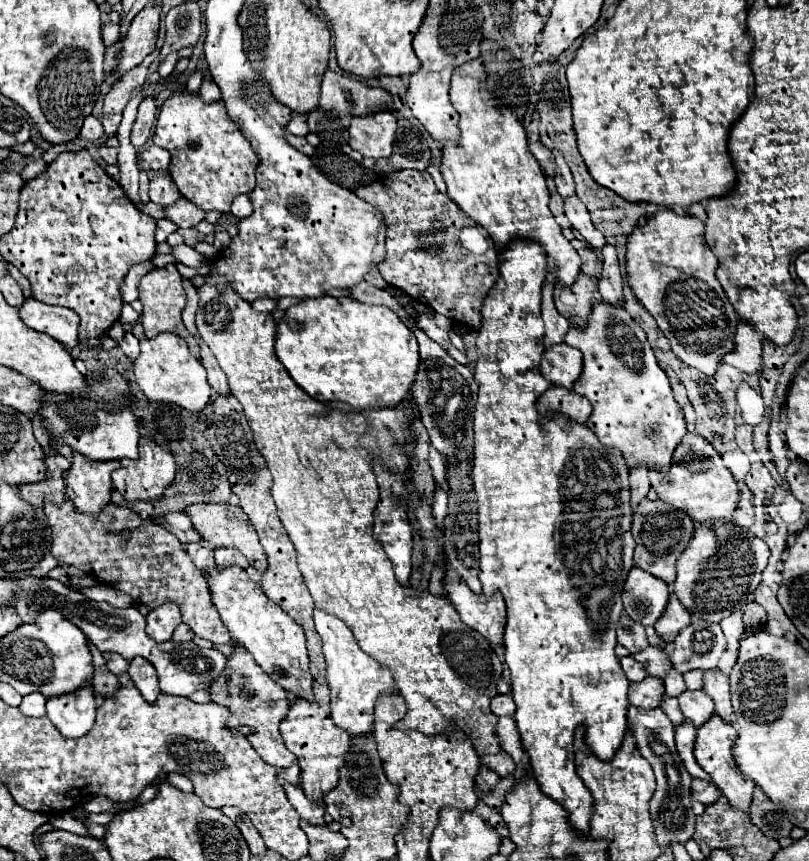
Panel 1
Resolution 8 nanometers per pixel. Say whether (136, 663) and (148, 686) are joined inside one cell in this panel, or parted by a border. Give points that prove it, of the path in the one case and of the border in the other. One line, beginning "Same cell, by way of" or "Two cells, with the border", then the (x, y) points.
Same cell, by way of (146, 686)

